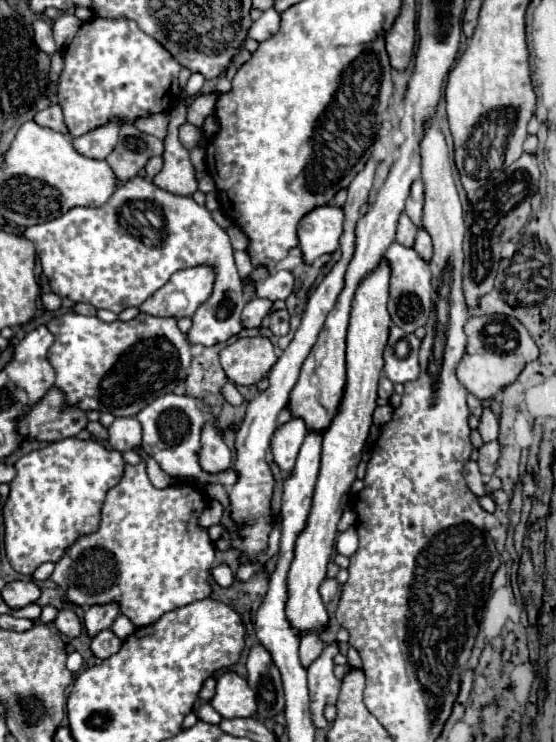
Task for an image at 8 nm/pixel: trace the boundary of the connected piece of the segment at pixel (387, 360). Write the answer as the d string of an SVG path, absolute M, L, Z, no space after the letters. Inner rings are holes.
M392 326L390 340L388 340L388 346L384 350L384 374L392 382L402 382L402 384L416 380L420 374L418 348L420 348L420 340L414 334L406 334L406 332L402 332L402 328ZM400 338L408 340L408 344L410 344L410 354L406 358L396 358L396 354L394 354L394 346Z

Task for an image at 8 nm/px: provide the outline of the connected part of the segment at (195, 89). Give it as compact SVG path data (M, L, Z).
M194 72L194 74L190 76L188 84L186 84L186 92L188 92L188 96L196 96L196 94L200 92L202 84L204 84L204 76L198 74L198 72Z

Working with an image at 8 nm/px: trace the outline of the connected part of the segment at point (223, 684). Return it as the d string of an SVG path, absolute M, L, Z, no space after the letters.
M226 672L218 678L214 710L222 718L248 718L256 712L256 696L248 682L236 672Z

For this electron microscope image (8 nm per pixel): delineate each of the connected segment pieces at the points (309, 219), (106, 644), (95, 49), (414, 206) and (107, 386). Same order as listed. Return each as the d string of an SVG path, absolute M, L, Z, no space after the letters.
M326 204L308 212L298 224L300 248L304 252L304 262L312 264L322 254L332 254L342 236L344 212L340 206Z
M102 630L98 636L92 638L92 644L90 644L92 654L100 660L116 654L120 650L120 646L122 646L122 640L112 630Z
M98 16L90 18L80 26L72 44L64 50L64 72L58 82L58 104L64 110L70 136L86 134L114 116L122 118L124 122L134 122L144 114L168 112L180 94L180 70L182 66L170 56L170 52L158 40L142 32L134 20L106 20Z
M414 180L410 186L410 196L406 198L406 214L412 218L412 222L422 228L420 216L422 216L422 204L424 204L424 184L422 180Z
M66 312L52 318L46 326L56 338L52 348L48 350L48 360L56 370L54 386L64 394L66 406L76 406L84 412L98 410L110 412L114 416L136 416L158 396L174 392L174 388L188 376L188 366L192 362L190 342L178 330L174 318L138 314L128 322L102 322L98 320L98 316L80 316L74 312Z

